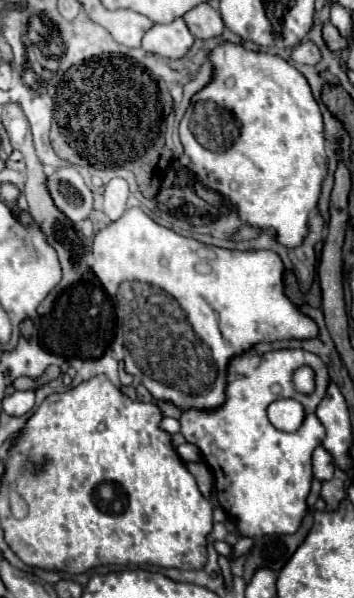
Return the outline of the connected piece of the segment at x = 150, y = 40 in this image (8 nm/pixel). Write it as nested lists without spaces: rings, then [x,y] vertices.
[[[179,17],[169,25],[153,25],[143,37],[143,49],[169,59],[181,59],[193,45],[193,35],[185,21]]]

